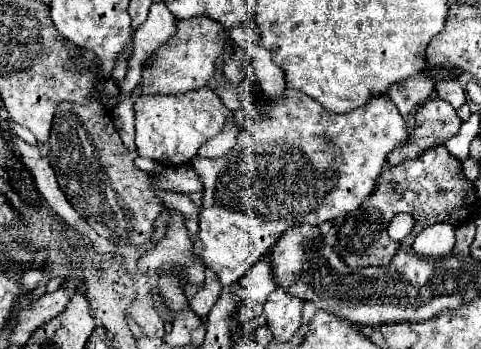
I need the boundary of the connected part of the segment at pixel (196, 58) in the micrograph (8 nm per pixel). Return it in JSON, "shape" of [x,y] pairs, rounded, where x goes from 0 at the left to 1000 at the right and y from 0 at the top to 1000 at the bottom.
{"shape":[[[407,46],[370,63],[366,103],[333,132],[304,178],[295,201],[295,246],[299,264],[337,264],[337,269],[370,269],[395,264],[432,246],[445,229],[449,178],[470,155],[470,143],[486,138],[486,115],[474,86],[445,63],[432,46]]]}

